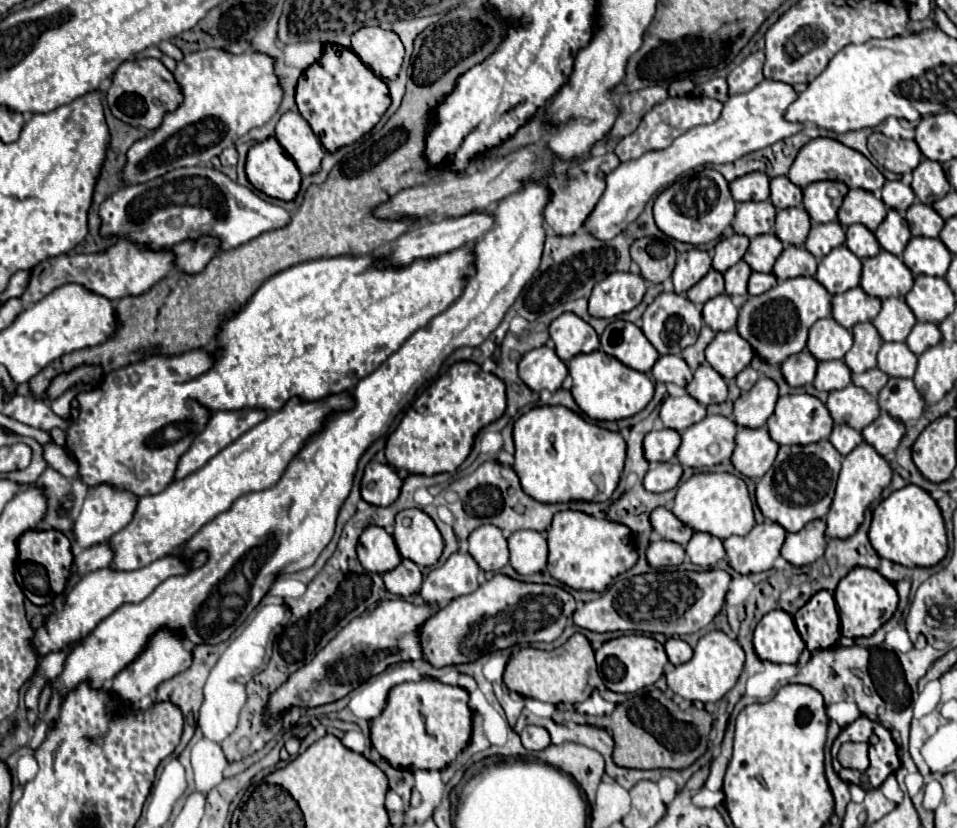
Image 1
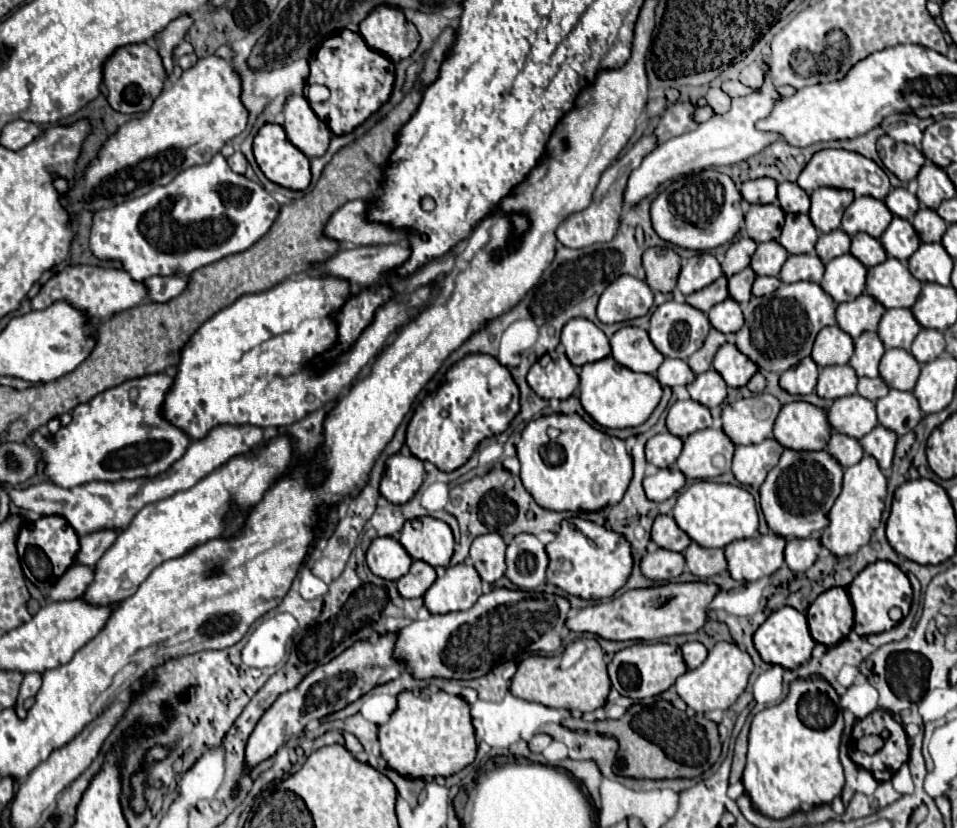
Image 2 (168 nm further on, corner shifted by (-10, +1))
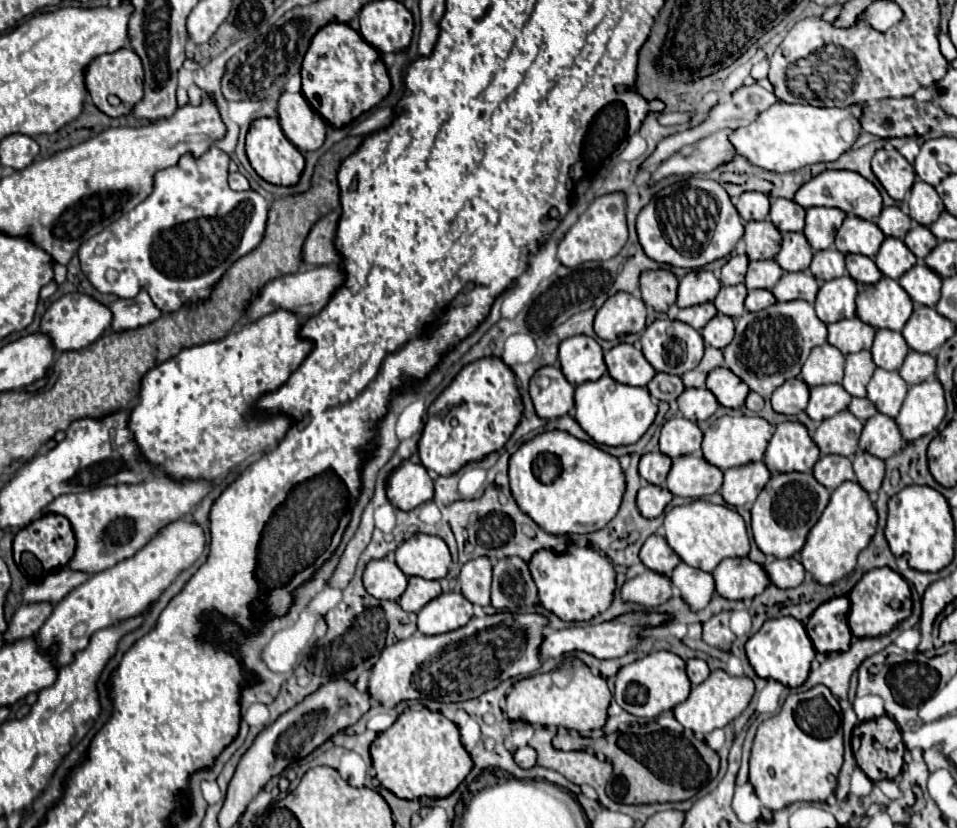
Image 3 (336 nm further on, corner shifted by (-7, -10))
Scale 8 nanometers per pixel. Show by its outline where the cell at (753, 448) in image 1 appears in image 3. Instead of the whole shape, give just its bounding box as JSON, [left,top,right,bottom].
[721,462,771,508]

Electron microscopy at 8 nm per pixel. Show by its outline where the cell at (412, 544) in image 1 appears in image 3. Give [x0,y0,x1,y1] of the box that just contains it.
[397,534,451,580]

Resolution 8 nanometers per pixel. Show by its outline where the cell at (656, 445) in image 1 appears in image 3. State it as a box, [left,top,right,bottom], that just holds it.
[639,452,671,486]

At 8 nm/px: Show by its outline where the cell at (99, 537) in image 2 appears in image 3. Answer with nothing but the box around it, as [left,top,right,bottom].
[21,568,87,604]

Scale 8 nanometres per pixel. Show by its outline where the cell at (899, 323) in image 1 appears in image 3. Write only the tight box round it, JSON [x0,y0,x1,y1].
[871,330,909,370]

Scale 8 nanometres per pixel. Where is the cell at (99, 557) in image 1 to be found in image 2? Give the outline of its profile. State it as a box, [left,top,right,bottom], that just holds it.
[48,565,96,601]

